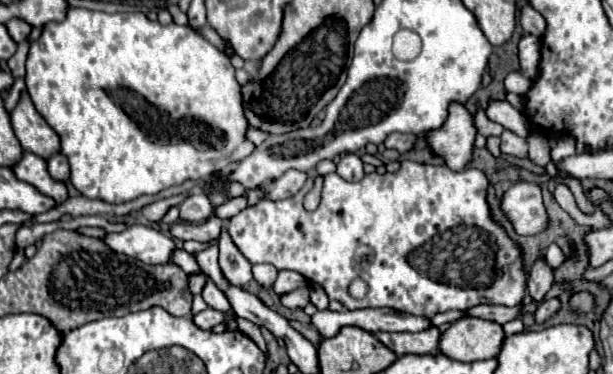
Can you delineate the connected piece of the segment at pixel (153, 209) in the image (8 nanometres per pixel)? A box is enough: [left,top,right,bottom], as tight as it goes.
[139,194,185,222]

